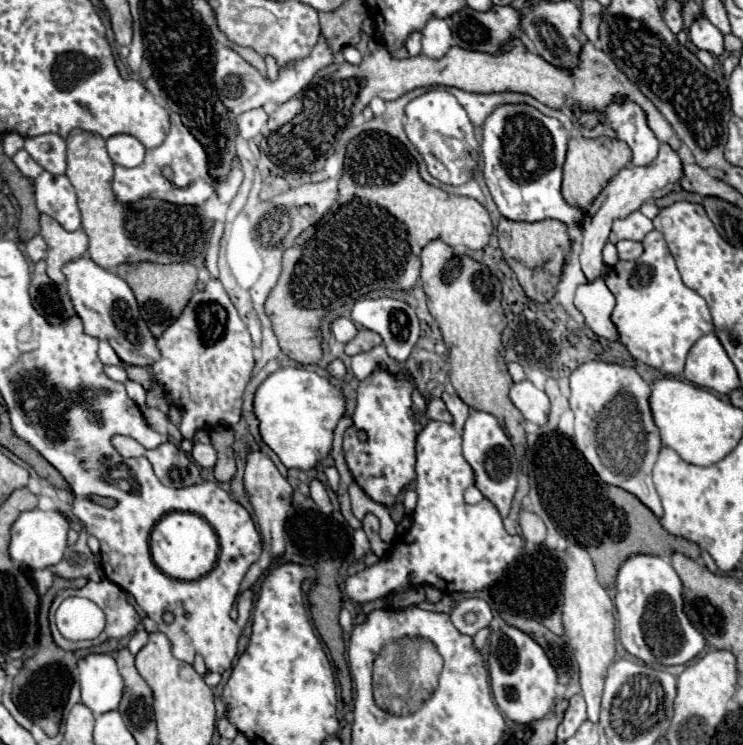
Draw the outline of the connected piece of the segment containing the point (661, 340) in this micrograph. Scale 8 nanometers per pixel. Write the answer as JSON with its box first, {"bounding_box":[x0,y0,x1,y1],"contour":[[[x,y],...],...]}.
{"bounding_box":[605,232,713,376],"contour":[[[649,232],[643,238],[643,248],[645,250],[637,260],[619,260],[605,274],[605,284],[617,300],[611,312],[611,320],[619,332],[617,342],[623,344],[635,360],[663,374],[679,376],[689,348],[703,334],[713,332],[711,314],[707,312],[707,302],[683,284],[661,232]]]}

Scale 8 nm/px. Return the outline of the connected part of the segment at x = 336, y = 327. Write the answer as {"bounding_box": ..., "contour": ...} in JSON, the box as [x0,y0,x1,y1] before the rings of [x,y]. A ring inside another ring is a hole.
{"bounding_box":[331,318,357,342],"contour":[[[337,318],[333,322],[333,328],[331,330],[333,330],[333,334],[335,334],[335,338],[339,342],[349,342],[357,334],[357,326],[349,318]]]}

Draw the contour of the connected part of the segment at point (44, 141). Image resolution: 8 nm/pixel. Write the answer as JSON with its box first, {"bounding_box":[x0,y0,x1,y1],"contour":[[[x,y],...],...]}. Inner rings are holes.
{"bounding_box":[25,134,65,174],"contour":[[[41,134],[25,138],[25,150],[31,158],[51,174],[65,174],[65,138],[57,134]]]}

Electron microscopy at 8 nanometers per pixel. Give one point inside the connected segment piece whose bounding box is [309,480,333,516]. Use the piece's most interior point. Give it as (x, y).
(318, 493)

